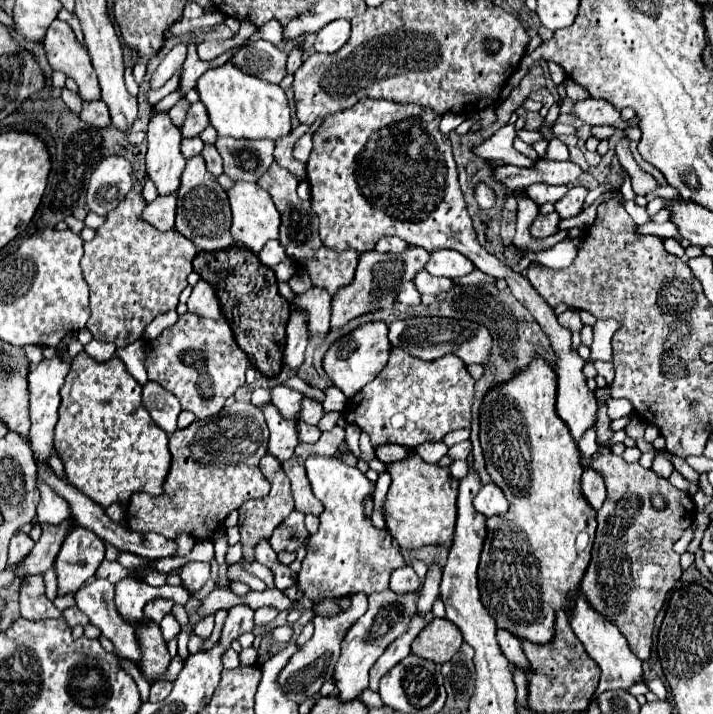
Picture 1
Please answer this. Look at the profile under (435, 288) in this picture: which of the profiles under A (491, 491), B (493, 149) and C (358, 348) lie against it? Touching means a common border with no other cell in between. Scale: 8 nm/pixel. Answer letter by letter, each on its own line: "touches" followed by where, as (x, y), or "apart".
A: apart
B: apart
C: apart

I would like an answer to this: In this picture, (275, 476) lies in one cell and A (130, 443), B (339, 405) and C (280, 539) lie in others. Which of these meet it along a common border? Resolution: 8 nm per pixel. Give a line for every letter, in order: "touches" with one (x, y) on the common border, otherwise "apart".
A: apart
B: apart
C: touches (278, 524)

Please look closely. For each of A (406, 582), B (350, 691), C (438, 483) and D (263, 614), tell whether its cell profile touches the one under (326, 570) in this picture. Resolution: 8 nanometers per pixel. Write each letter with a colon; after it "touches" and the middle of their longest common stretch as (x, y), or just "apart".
A: touches (393, 572)
B: touches (378, 592)
C: touches (392, 537)
D: apart

